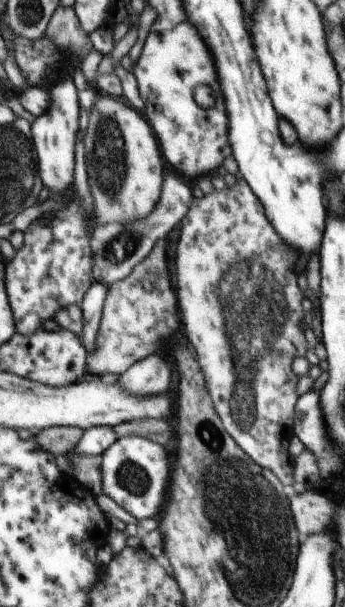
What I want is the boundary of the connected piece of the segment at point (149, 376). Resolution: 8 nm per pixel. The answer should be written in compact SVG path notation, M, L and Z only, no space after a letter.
M150 354L122 373L117 384L126 393L136 393L138 397L168 393L172 381L172 368L162 355Z

